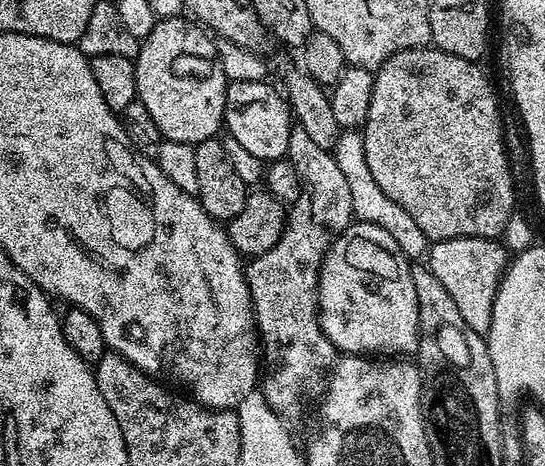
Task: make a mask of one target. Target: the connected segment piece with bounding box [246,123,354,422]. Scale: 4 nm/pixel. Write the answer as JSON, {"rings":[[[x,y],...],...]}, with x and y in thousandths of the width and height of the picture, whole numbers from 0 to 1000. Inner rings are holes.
{"rings":[[[538,264],[532,279],[525,339],[545,367],[550,414],[527,448],[527,472],[514,517],[479,549],[461,552],[451,567],[451,590],[462,642],[462,676],[481,740],[481,839],[492,869],[523,903],[538,906],[558,884],[558,848],[565,830],[607,792],[620,764],[620,751],[587,704],[587,573],[606,528],[648,479],[650,461],[642,397],[635,393],[615,333],[604,320],[569,305],[569,288],[561,288],[561,279],[554,279],[547,264]]]}

